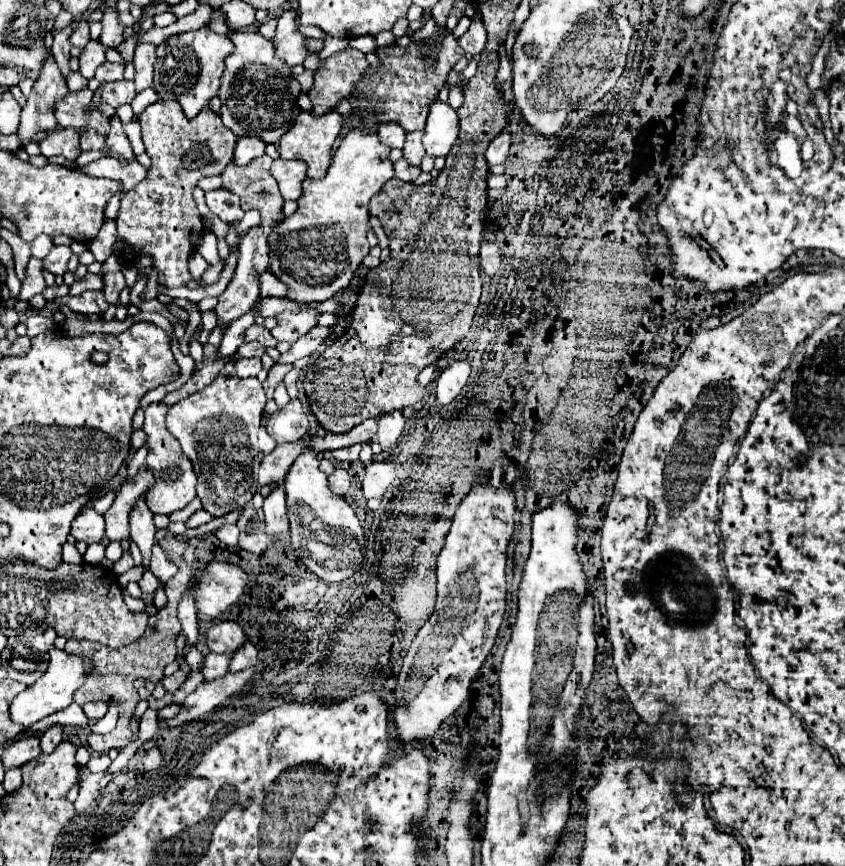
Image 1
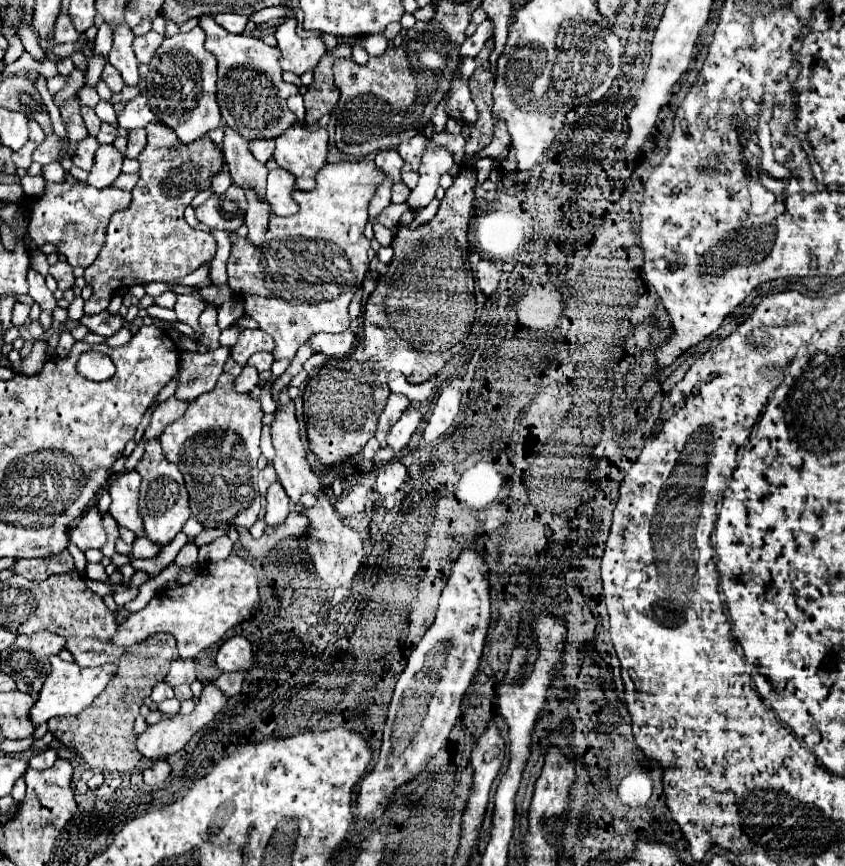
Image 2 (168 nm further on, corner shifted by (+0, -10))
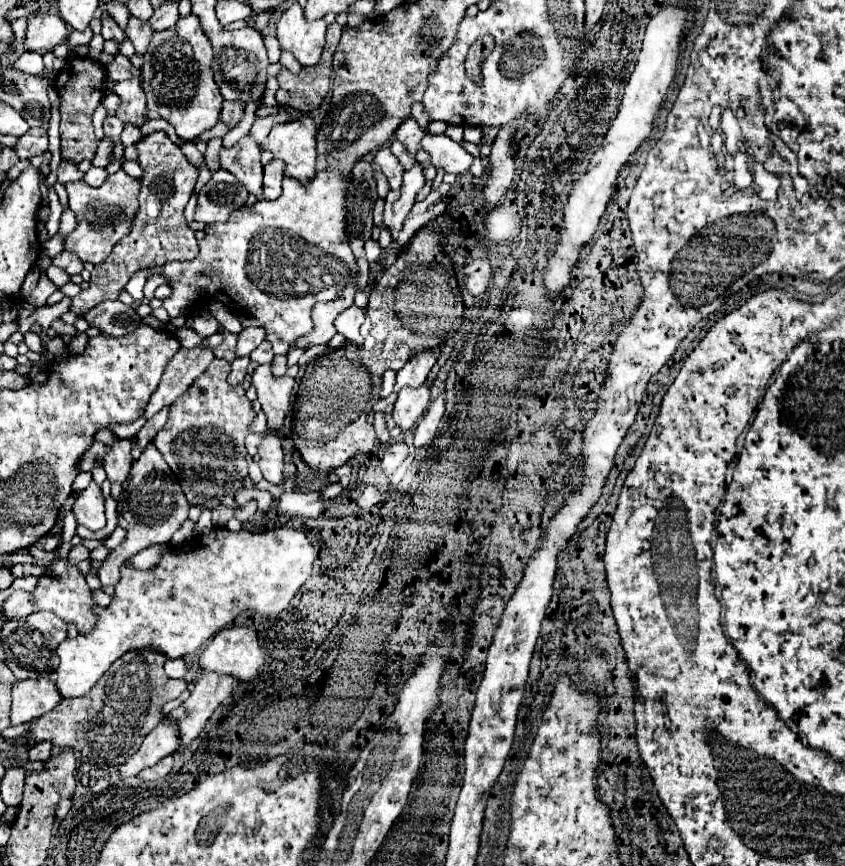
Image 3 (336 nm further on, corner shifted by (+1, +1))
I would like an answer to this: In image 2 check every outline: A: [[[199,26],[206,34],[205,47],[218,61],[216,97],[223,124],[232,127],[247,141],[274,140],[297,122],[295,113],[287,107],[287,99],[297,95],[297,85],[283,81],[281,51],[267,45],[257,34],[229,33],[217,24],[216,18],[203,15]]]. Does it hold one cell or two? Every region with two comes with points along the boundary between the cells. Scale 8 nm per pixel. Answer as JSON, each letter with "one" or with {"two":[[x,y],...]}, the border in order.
{"A":"one"}

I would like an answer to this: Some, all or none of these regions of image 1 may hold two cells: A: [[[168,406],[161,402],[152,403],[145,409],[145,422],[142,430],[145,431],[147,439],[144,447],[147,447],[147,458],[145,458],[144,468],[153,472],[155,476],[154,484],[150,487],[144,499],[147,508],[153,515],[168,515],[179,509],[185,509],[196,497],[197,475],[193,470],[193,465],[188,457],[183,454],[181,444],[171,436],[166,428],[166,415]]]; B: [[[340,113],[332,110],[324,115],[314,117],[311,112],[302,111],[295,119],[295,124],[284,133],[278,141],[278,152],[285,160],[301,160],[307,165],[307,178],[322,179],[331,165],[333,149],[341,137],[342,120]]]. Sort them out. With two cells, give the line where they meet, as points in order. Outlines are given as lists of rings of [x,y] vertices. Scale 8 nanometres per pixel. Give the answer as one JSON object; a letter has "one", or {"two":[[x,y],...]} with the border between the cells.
{"A":"one","B":"one"}

